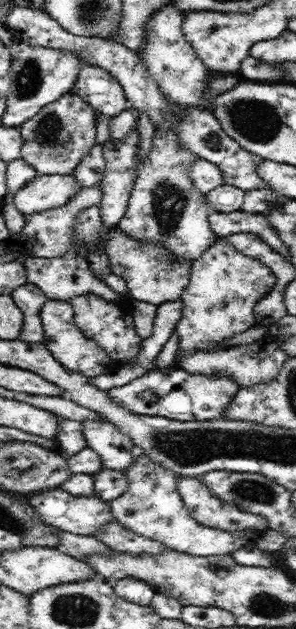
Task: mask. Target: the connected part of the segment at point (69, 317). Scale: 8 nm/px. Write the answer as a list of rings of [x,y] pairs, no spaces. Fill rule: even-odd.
[[[50,299],[43,304],[39,317],[43,326],[41,341],[53,356],[66,368],[92,378],[107,372],[114,372],[118,366],[113,362],[95,341],[85,338],[74,324],[74,309],[69,302]]]

